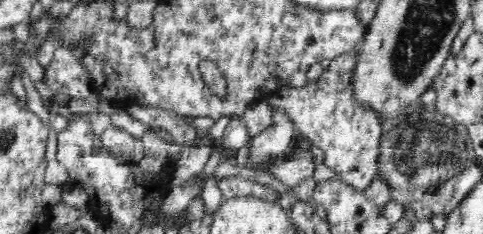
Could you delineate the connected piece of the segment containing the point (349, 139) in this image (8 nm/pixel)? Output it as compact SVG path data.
M342 54L333 59L319 78L303 88L284 86L275 90L274 95L265 99L273 110L284 113L294 129L298 129L308 140L313 141L324 152L323 163L334 170L342 183L350 185L358 192L364 192L376 176L378 159L378 141L382 135L383 118L370 108L364 108L354 102L350 77L354 69L354 54Z

